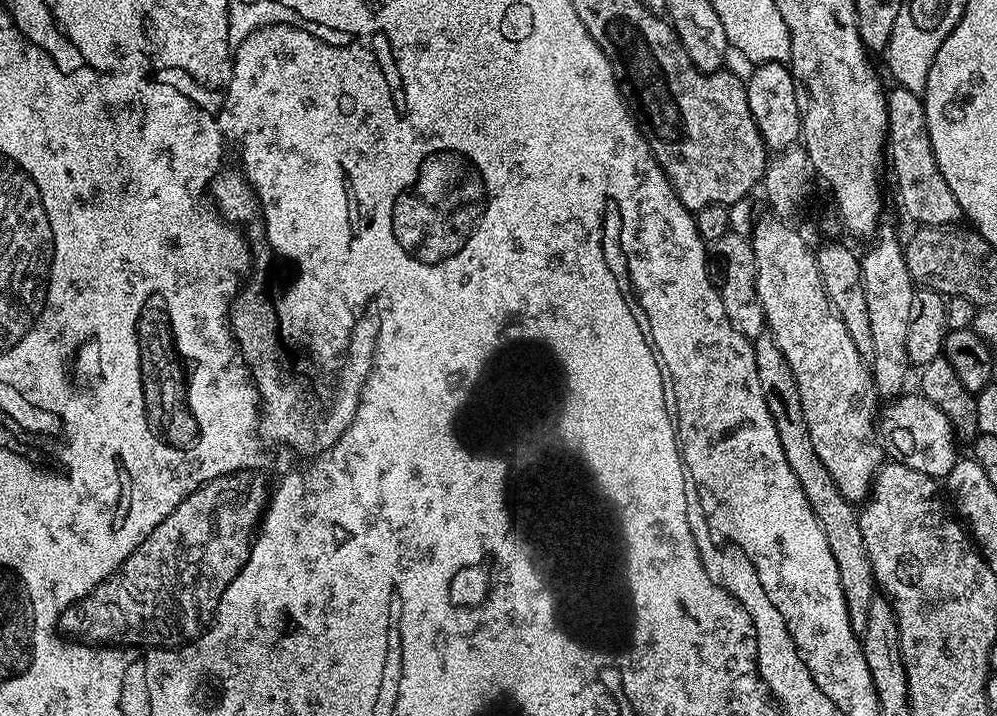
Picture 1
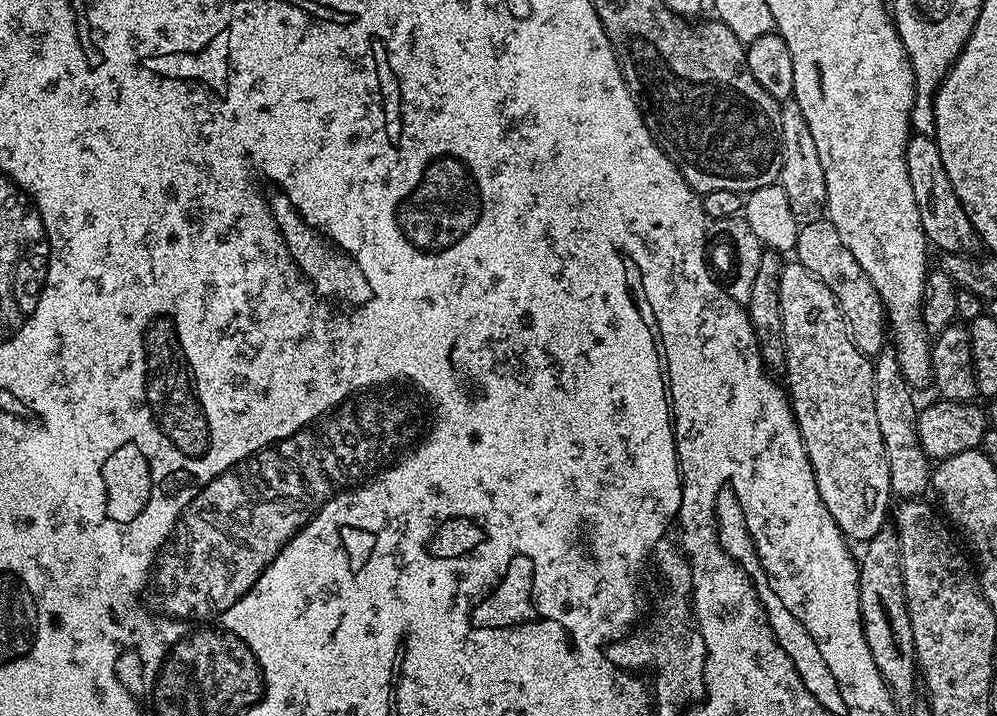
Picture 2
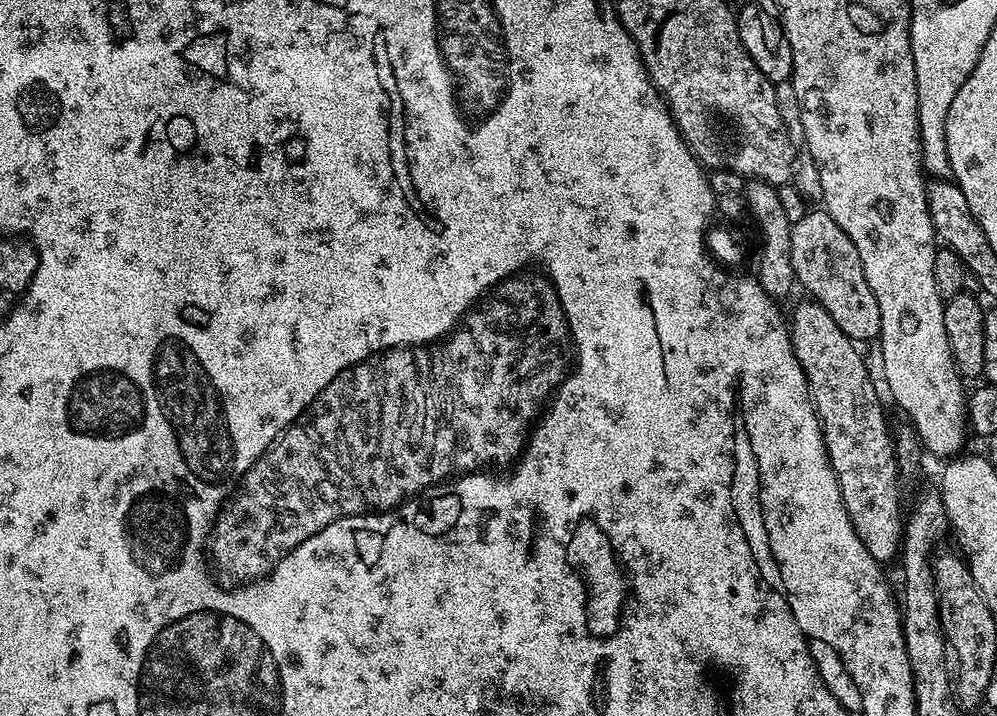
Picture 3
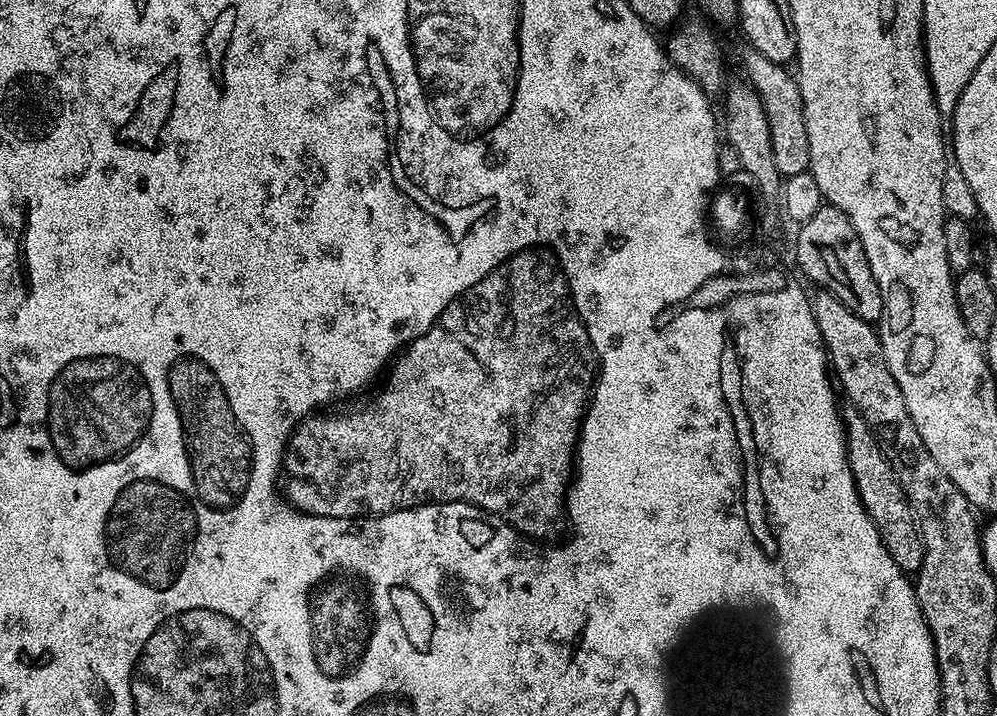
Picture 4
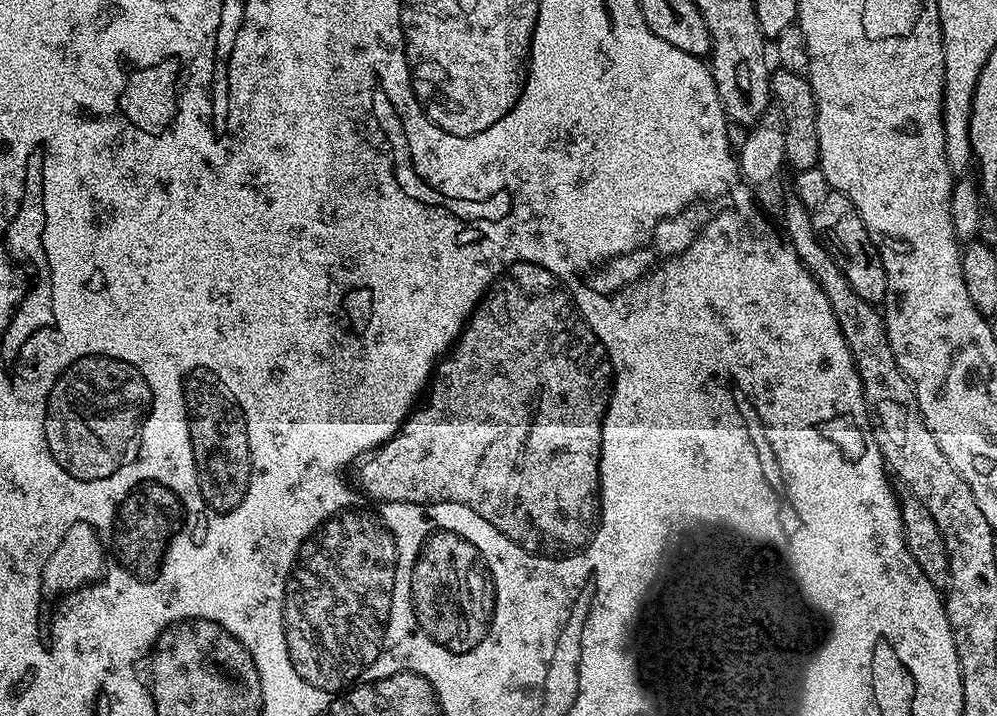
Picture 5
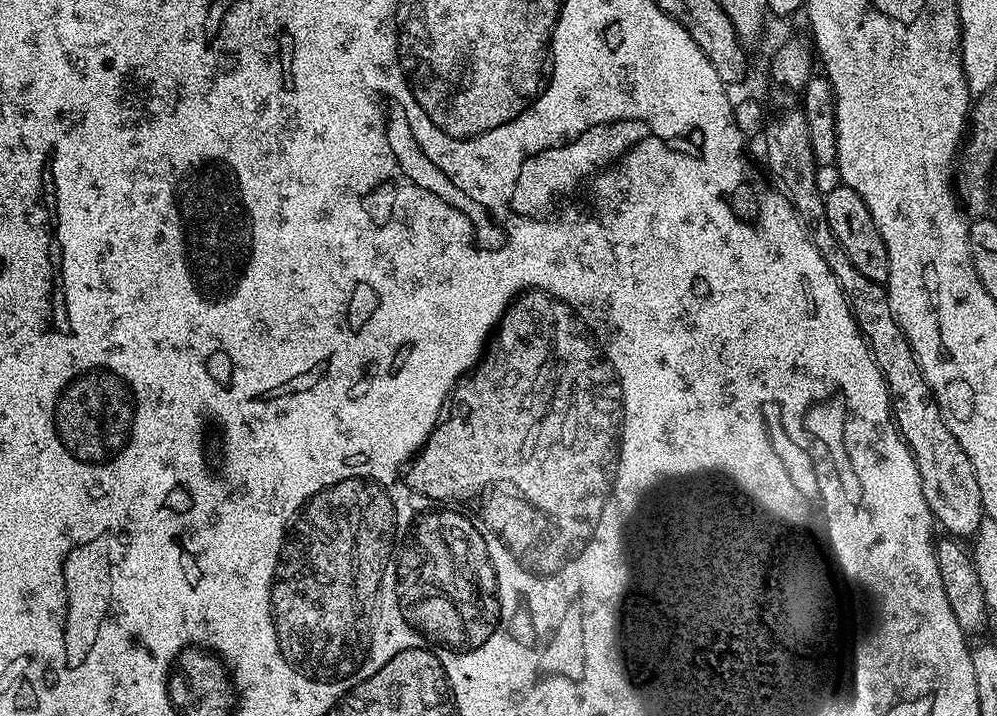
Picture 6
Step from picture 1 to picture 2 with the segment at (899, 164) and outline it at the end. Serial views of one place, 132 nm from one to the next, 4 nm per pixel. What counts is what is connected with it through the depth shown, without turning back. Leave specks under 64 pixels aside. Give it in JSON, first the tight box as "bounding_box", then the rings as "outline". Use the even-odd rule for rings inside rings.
{"bounding_box":[906,135,981,254],"outline":[[[909,135],[906,146],[906,170],[910,174],[910,186],[914,186],[914,202],[918,202],[922,230],[929,245],[933,249],[941,248],[941,253],[944,254],[975,253],[981,247],[980,238],[976,235],[970,218],[966,218],[966,210],[962,210],[958,194],[954,194],[954,186],[950,186],[946,166],[942,166],[942,154],[932,136]]]}

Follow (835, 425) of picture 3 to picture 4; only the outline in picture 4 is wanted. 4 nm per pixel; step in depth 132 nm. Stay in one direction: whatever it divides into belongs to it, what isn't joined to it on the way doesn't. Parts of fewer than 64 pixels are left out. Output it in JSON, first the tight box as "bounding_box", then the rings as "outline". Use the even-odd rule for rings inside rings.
{"bounding_box":[842,410,924,574],"outline":[[[848,410],[842,416],[844,422],[844,437],[848,447],[848,461],[850,470],[856,479],[856,489],[860,495],[864,509],[870,514],[874,526],[878,526],[878,534],[894,562],[909,574],[920,571],[924,561],[924,543],[920,537],[920,529],[916,527],[916,518],[912,515],[912,508],[908,504],[906,494],[886,458],[886,454],[880,449],[876,435],[872,428],[862,418],[859,412]]]}

